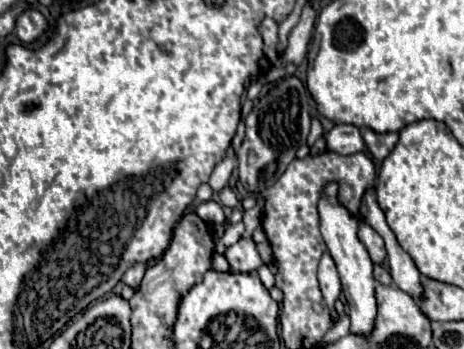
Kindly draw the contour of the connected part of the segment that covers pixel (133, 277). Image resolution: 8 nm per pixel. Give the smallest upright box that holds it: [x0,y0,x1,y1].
[123,264,145,290]

